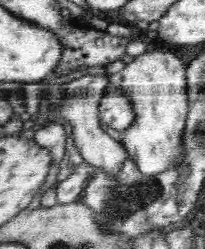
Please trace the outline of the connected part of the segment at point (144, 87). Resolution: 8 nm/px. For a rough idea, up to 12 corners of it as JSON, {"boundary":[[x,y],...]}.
{"boundary":[[150,51],[109,75],[134,106],[122,144],[145,177],[178,165],[186,69]]}

